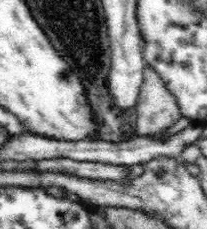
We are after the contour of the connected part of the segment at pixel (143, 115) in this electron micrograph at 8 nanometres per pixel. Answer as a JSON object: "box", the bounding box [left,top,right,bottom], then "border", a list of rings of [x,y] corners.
{"box":[135,66,181,137],"border":[[[146,66],[136,104],[135,134],[148,137],[171,128],[181,117],[176,98],[154,67]]]}

